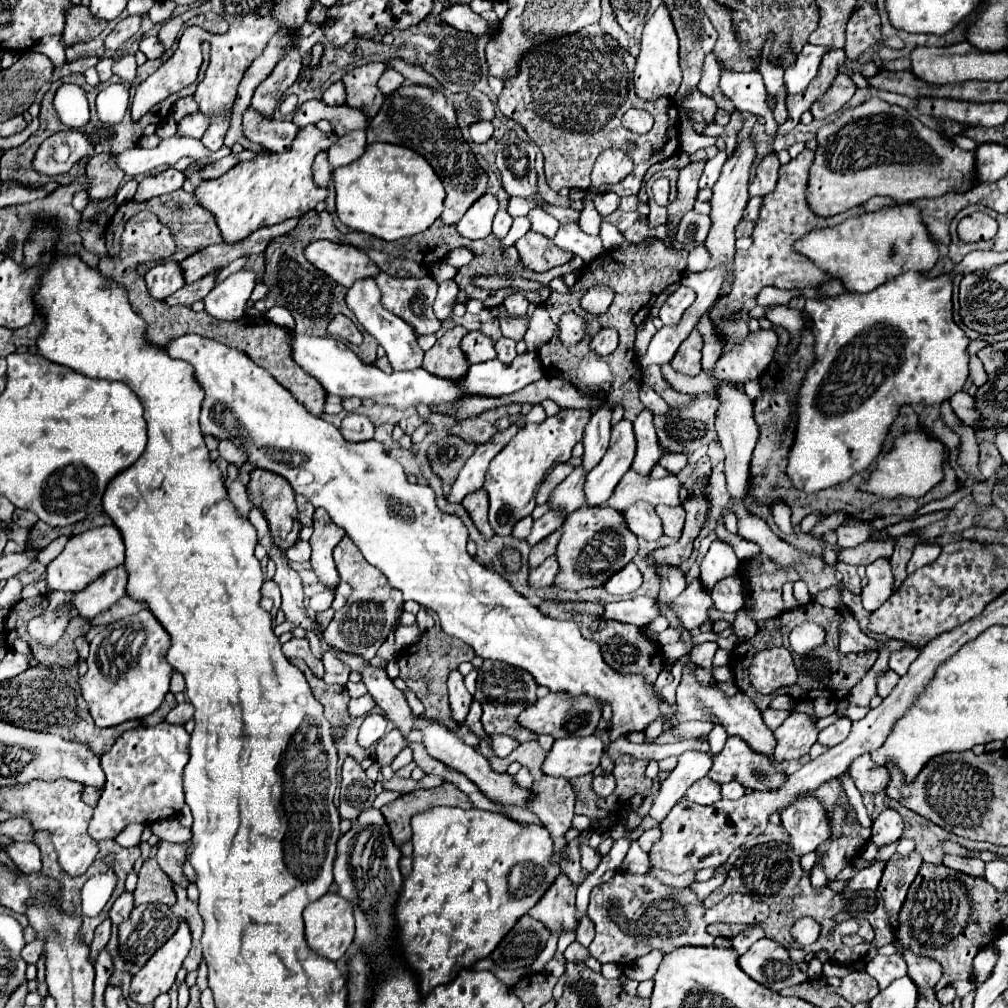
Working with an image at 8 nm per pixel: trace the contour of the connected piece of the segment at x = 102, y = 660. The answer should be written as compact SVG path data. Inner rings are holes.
M141 610L131 618L123 618L107 626L91 640L89 648L89 670L79 678L79 686L95 726L109 728L127 720L141 720L161 706L165 694L169 692L169 680L173 674L173 668L165 660L169 634L149 610ZM107 642L113 646L111 654L105 648Z

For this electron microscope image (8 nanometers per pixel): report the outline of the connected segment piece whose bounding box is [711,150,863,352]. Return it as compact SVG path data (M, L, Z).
M803 150L795 160L791 160L789 164L779 168L779 182L777 188L763 196L763 204L761 204L761 212L755 220L755 228L751 234L751 248L749 250L737 250L735 254L735 282L733 288L727 296L719 298L719 302L715 304L715 310L711 310L711 318L715 322L715 326L719 328L721 338L725 340L725 350L729 350L735 342L743 340L749 334L747 322L749 322L749 310L757 306L755 298L757 292L765 286L775 286L775 288L815 288L821 282L831 280L827 274L823 274L811 260L807 260L805 256L797 254L791 250L793 242L803 238L807 232L815 230L815 228L829 228L833 224L841 224L849 218L861 216L863 208L855 206L851 210L847 210L845 214L837 214L831 218L819 218L815 214L811 214L807 200L805 200L805 190L807 190L807 172L811 168L813 162L813 152L811 150Z

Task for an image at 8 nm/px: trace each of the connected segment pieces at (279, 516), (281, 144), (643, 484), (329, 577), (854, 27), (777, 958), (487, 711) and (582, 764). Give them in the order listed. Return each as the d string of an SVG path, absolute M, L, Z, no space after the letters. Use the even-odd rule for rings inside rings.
M253 470L247 488L249 500L265 512L273 542L285 552L299 540L299 536L293 536L299 530L295 492L283 476L269 470Z
M249 108L243 114L243 132L251 142L263 144L273 152L283 152L291 148L291 142L295 140L299 126L295 126L289 118L267 120L259 112Z
M629 470L619 482L619 486L615 488L613 496L609 498L609 506L613 506L615 510L625 510L633 502L647 502L651 506L657 506L657 504L679 506L681 504L679 490L681 490L681 484L673 474L661 480L653 480Z
M315 510L313 514L313 536L311 536L311 564L313 572L325 586L335 586L337 584L337 568L333 560L333 548L341 542L345 536L343 530L339 530L329 514L325 510Z
M865 4L859 12L855 12L847 22L847 44L845 54L849 58L857 58L863 50L869 50L879 44L881 38L881 22L873 4Z
M769 938L759 940L745 954L741 954L737 964L749 978L771 990L781 990L807 980L799 966L789 958L789 952Z
M485 660L483 666L479 668L477 692L475 692L475 700L479 700L481 708L483 708L483 716L481 716L483 730L487 734L511 736L519 744L529 742L529 740L537 740L537 734L533 734L533 732L529 732L517 724L517 716L525 710L525 698L535 698L535 690L537 690L537 684L529 672L507 666L505 662Z
M597 736L559 738L553 742L541 766L545 776L575 778L593 772L599 766L603 742Z

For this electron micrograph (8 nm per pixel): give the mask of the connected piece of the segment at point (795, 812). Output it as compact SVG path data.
M801 798L781 812L781 824L789 834L789 846L805 856L829 838L829 820L817 798Z

